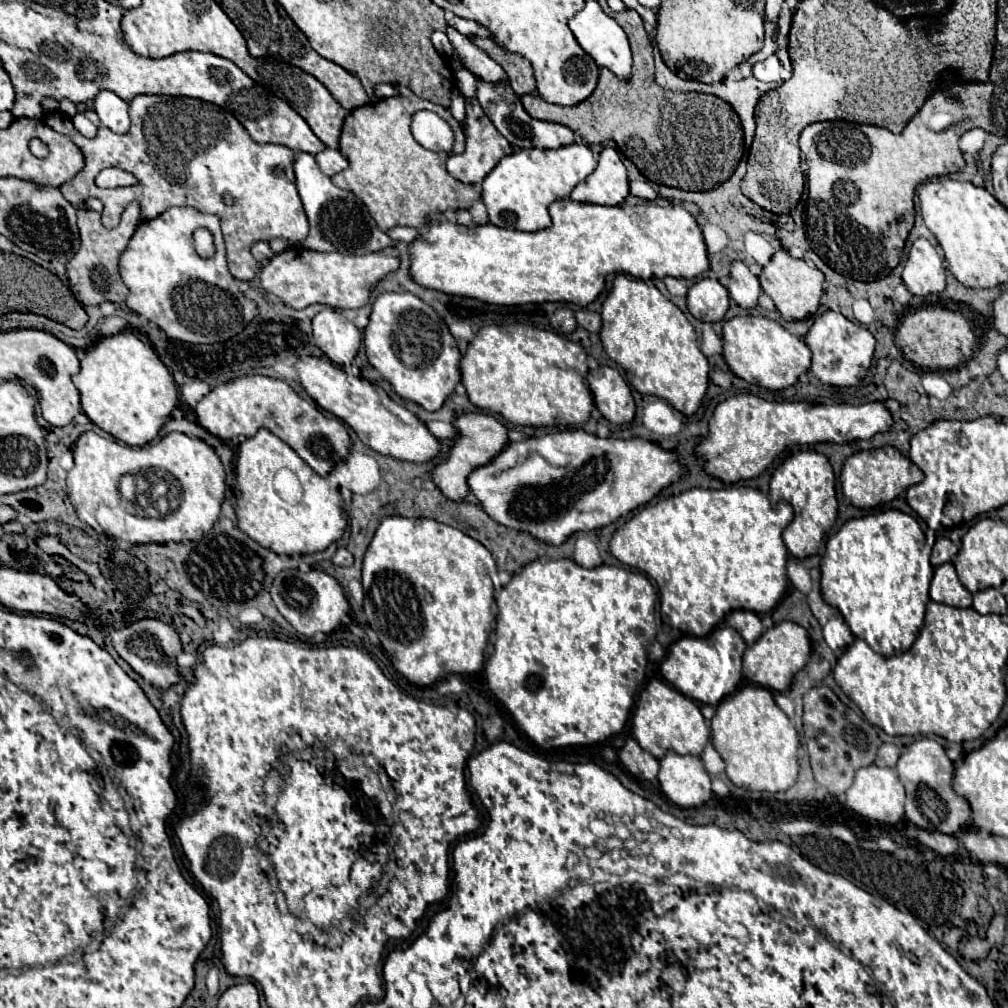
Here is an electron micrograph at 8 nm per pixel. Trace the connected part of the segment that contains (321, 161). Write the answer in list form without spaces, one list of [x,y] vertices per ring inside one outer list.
[[[324,148],[322,152],[316,154],[316,162],[320,166],[320,170],[328,176],[334,176],[342,170],[348,168],[348,162],[346,158],[340,154],[340,150],[332,150],[332,148]]]

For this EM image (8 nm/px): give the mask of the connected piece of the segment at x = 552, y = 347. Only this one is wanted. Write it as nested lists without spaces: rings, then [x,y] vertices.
[[[512,324],[512,326],[482,326],[474,340],[468,344],[464,358],[460,360],[462,384],[470,402],[492,414],[500,414],[512,424],[524,426],[556,426],[556,424],[584,424],[592,410],[594,400],[586,384],[588,364],[586,352],[578,342],[572,342],[551,330]]]

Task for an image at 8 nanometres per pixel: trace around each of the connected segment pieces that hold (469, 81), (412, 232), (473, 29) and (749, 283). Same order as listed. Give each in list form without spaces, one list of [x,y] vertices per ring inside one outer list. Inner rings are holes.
[[[462,64],[456,68],[454,72],[454,80],[456,80],[456,86],[462,90],[462,94],[466,98],[474,98],[476,96],[476,84],[478,80],[474,78],[474,74],[470,70],[466,70]]]
[[[398,226],[398,228],[392,228],[388,232],[388,236],[396,242],[412,242],[416,236],[418,236],[418,230],[416,228],[408,228],[408,226]]]
[[[454,14],[448,16],[448,26],[454,26],[460,34],[466,34],[466,36],[470,36],[470,34],[474,34],[474,36],[490,36],[490,32],[486,28],[478,26],[476,22],[470,22],[470,20],[464,20],[460,16],[454,16]]]
[[[734,262],[730,270],[728,292],[738,306],[754,308],[758,304],[758,296],[762,294],[762,286],[760,286],[760,280],[748,270],[746,264]]]

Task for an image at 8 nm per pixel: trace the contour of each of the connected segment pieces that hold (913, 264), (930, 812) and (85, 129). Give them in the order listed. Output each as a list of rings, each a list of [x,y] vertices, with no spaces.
[[[918,238],[910,248],[902,280],[908,292],[914,296],[942,292],[946,286],[946,268],[940,250],[934,248],[926,238]]]
[[[920,738],[914,744],[910,744],[898,764],[896,772],[900,776],[900,782],[904,784],[906,790],[906,818],[914,826],[928,830],[928,832],[942,832],[942,834],[952,834],[956,836],[968,822],[970,822],[970,806],[966,798],[956,794],[952,790],[952,776],[954,776],[954,766],[950,758],[946,756],[946,750],[930,738]]]
[[[78,112],[78,114],[72,118],[72,122],[74,122],[76,130],[78,130],[80,134],[84,134],[86,138],[94,138],[96,132],[98,132],[98,128],[96,128],[96,126],[94,126],[82,112]]]

